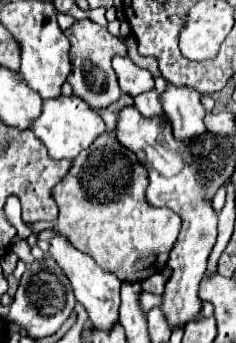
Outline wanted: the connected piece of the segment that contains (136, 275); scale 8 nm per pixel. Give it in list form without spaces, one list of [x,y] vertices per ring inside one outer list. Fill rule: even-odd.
[[[109,131],[101,133],[91,147],[83,149],[71,163],[69,173],[61,183],[53,187],[53,199],[59,207],[55,229],[69,237],[69,241],[83,253],[91,255],[103,271],[111,271],[121,281],[143,281],[149,275],[163,271],[169,259],[169,251],[181,229],[181,217],[167,207],[153,207],[145,199],[149,177],[137,155],[121,145]]]

